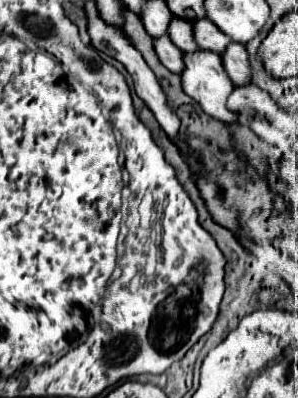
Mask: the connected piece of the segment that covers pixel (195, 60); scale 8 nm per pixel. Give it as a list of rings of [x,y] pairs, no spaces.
[[[195,51],[185,53],[183,59],[185,71],[181,73],[181,79],[185,93],[195,99],[207,115],[223,123],[237,123],[237,115],[227,107],[227,99],[235,85],[225,73],[221,55],[213,55],[213,51]]]

